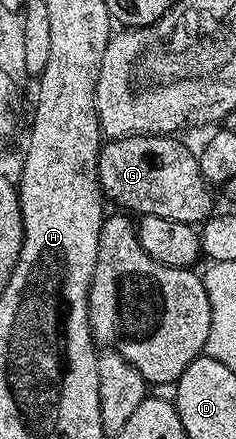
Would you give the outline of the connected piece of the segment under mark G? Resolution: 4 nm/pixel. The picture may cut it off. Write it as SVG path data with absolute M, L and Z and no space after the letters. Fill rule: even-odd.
M165 134L109 139L98 154L98 179L103 195L118 205L115 207L134 216L151 214L191 224L205 222L216 210L212 190L200 172L197 153L178 140Z

